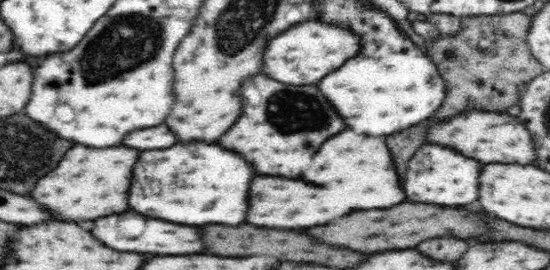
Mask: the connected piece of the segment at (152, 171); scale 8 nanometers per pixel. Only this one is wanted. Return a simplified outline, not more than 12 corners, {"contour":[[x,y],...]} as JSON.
{"contour":[[206,143],[144,151],[130,207],[240,225],[250,167]]}

